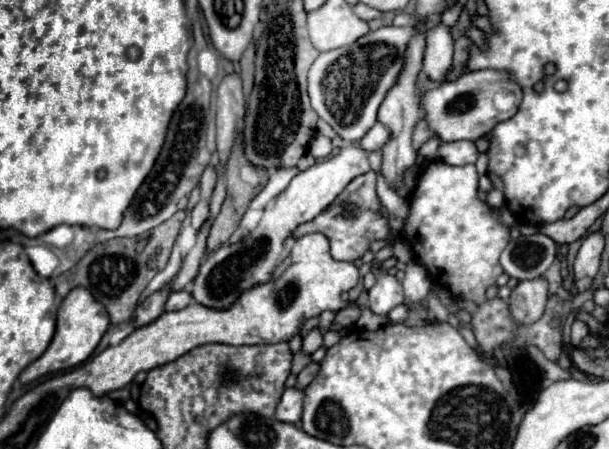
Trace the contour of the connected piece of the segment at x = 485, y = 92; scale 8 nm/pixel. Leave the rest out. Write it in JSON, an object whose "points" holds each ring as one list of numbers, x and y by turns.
{"points":[[479,70,467,72,457,80,445,80,445,84,439,84,433,88,433,92,425,92,421,108,425,112,429,130,437,134,441,142,477,140,485,136,495,124,511,118,517,112,521,98,521,88,509,78,507,72]]}

